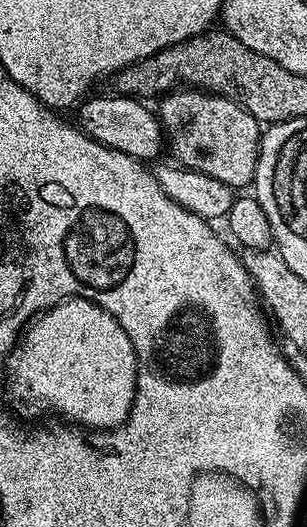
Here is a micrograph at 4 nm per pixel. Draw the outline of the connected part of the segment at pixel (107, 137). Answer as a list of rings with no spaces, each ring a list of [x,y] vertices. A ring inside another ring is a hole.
[[[111,93],[108,99],[103,95],[97,96],[96,99],[91,98],[84,98],[78,104],[77,126],[93,141],[140,161],[151,161],[147,159],[155,159],[165,151],[163,125],[159,122],[158,114],[152,108],[151,111],[147,108],[150,106],[146,102],[118,93]]]

